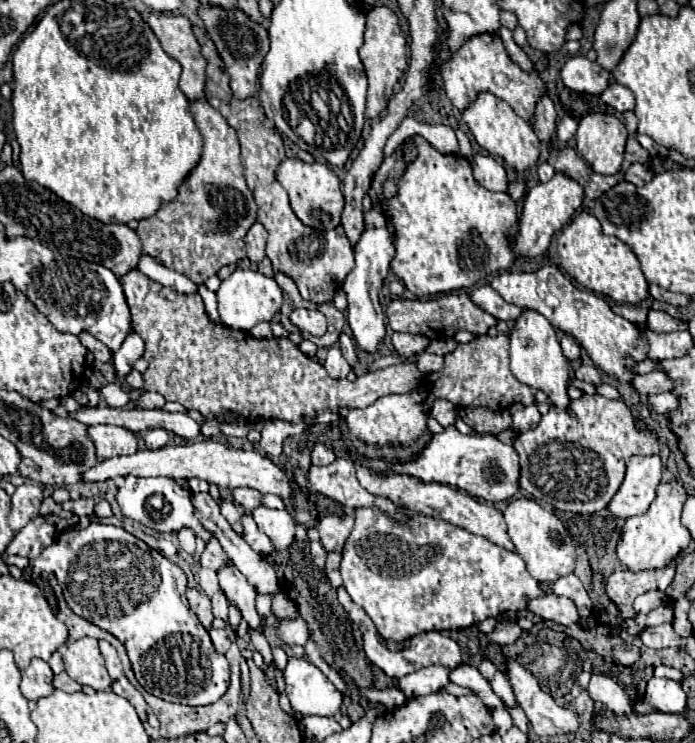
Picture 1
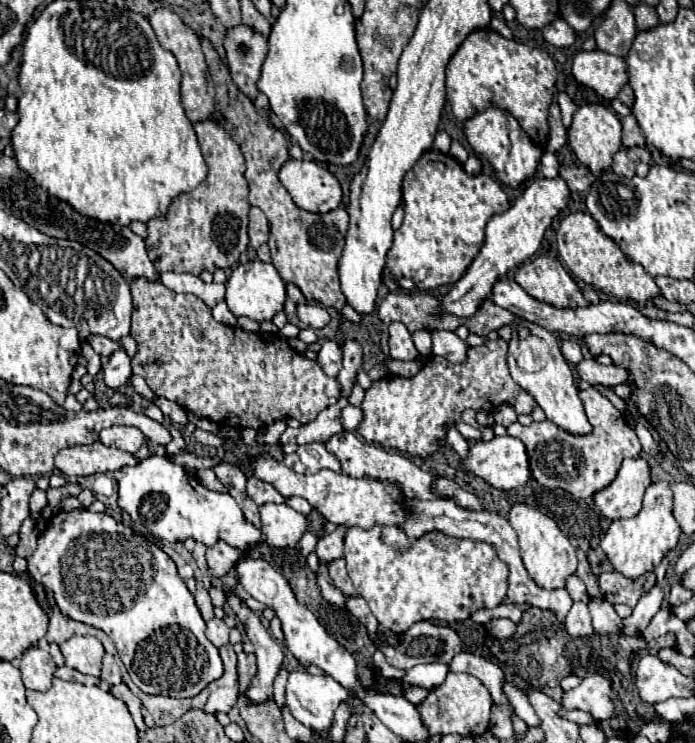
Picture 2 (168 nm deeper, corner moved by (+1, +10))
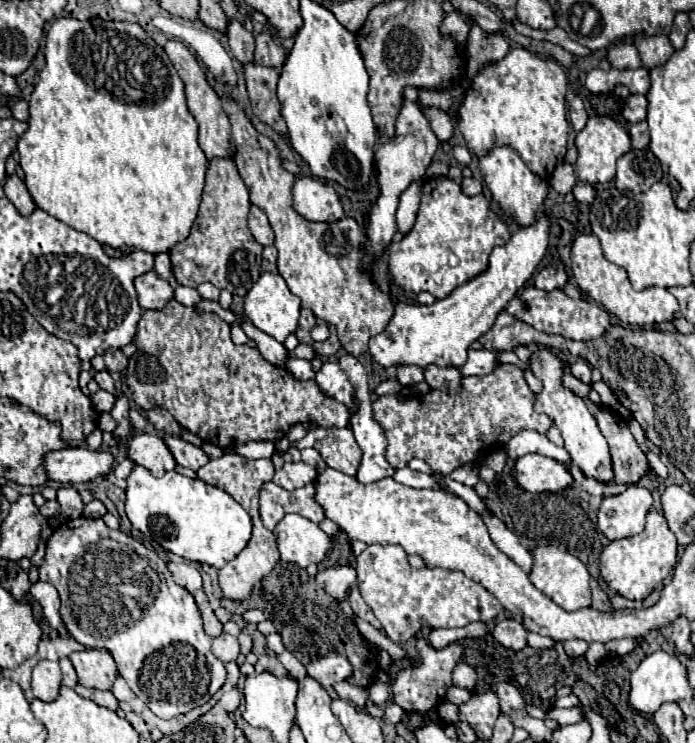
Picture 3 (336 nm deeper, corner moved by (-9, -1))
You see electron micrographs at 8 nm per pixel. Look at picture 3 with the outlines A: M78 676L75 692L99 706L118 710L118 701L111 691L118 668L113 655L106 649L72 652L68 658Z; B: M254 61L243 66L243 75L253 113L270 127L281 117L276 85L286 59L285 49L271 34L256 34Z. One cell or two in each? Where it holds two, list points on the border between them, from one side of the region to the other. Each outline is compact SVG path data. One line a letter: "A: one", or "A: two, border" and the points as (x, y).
A: two, border (78, 683), (87, 687), (107, 689), (109, 691)
B: two, border (253, 61), (266, 65), (279, 69)

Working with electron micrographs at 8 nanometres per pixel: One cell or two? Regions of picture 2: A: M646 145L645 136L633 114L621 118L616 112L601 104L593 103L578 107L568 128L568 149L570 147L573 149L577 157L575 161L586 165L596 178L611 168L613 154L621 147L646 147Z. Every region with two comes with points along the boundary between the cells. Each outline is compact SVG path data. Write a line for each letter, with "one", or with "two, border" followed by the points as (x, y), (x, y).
A: two, border (620, 117), (621, 132), (622, 146)

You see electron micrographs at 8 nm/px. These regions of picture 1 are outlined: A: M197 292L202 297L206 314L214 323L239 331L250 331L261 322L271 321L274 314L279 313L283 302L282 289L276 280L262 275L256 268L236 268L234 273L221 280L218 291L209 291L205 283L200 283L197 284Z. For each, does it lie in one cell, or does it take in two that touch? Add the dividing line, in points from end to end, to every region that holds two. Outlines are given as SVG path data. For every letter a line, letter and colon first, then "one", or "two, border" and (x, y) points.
A: two, border (215, 292), (216, 307), (219, 322)

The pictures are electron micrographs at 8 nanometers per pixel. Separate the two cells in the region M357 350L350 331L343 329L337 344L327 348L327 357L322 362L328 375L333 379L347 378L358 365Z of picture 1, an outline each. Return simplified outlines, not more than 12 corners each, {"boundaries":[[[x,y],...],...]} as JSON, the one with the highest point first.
{"boundaries":[[[343,329],[339,335],[341,353],[350,366],[358,365],[358,348]],[[339,344],[327,348],[322,364],[333,379],[347,378],[355,369]]]}

